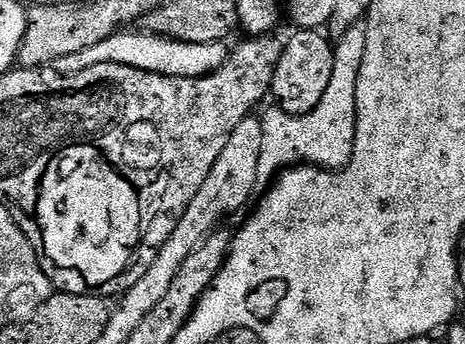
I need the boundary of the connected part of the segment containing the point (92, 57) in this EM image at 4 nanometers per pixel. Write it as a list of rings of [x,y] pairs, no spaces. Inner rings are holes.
[[[116,33],[110,35],[101,45],[93,45],[93,49],[85,49],[85,53],[73,53],[73,57],[61,57],[53,64],[54,70],[62,75],[81,73],[93,65],[116,63],[133,69],[141,69],[158,75],[168,75],[174,79],[196,79],[202,75],[210,75],[212,70],[223,65],[228,54],[227,43],[210,43],[209,45],[193,45],[166,39],[160,35],[127,35],[131,33]]]

